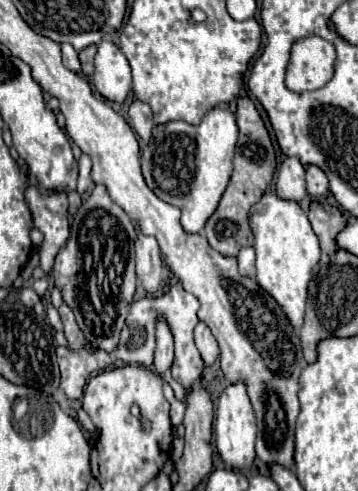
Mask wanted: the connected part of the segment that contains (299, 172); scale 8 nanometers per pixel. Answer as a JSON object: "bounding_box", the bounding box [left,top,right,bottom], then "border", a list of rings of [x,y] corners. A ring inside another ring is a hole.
{"bounding_box":[276,157,306,203],"border":[[[286,157],[282,161],[276,177],[276,195],[280,195],[280,199],[292,199],[296,203],[306,197],[304,167],[296,157]]]}

